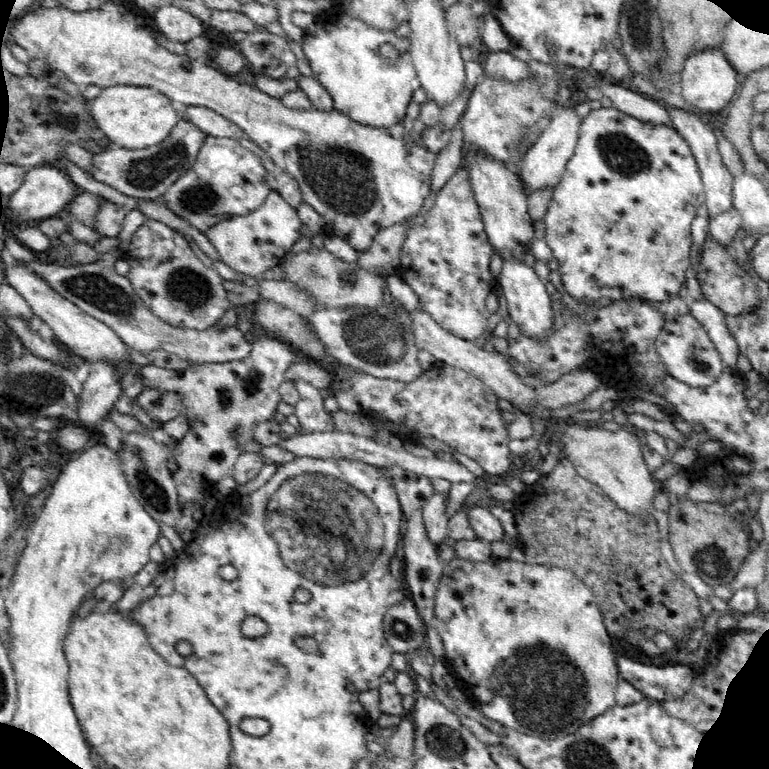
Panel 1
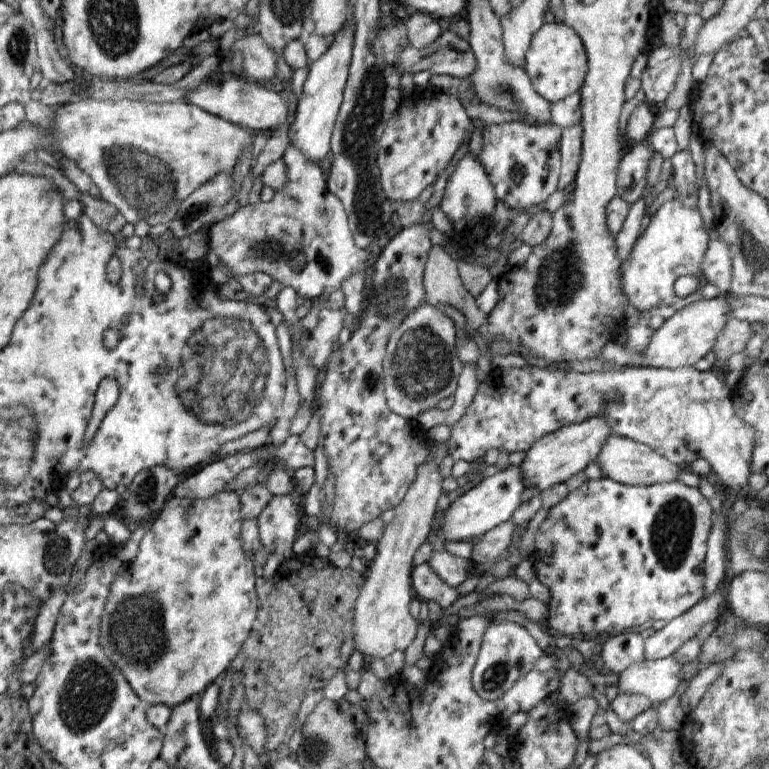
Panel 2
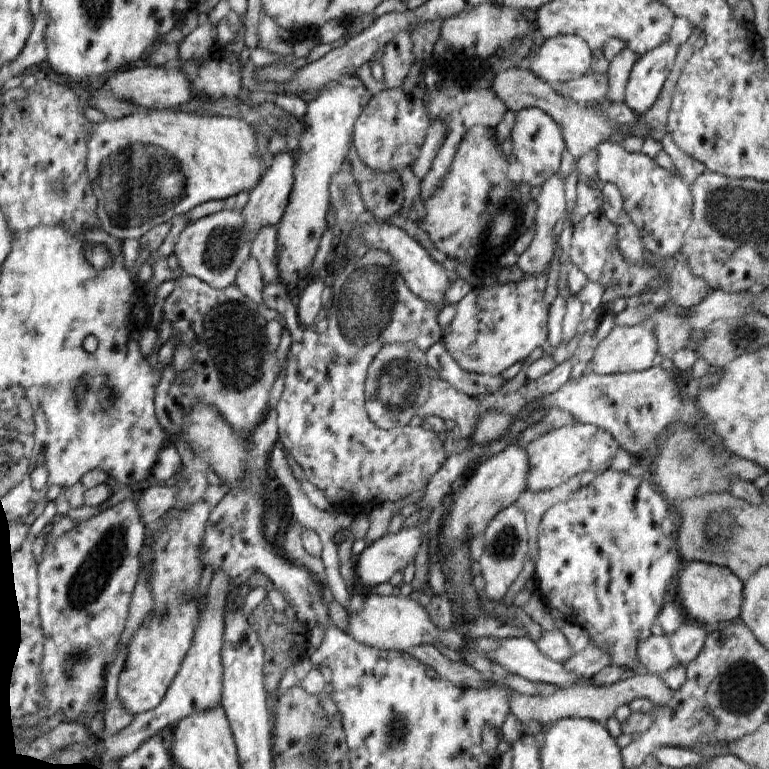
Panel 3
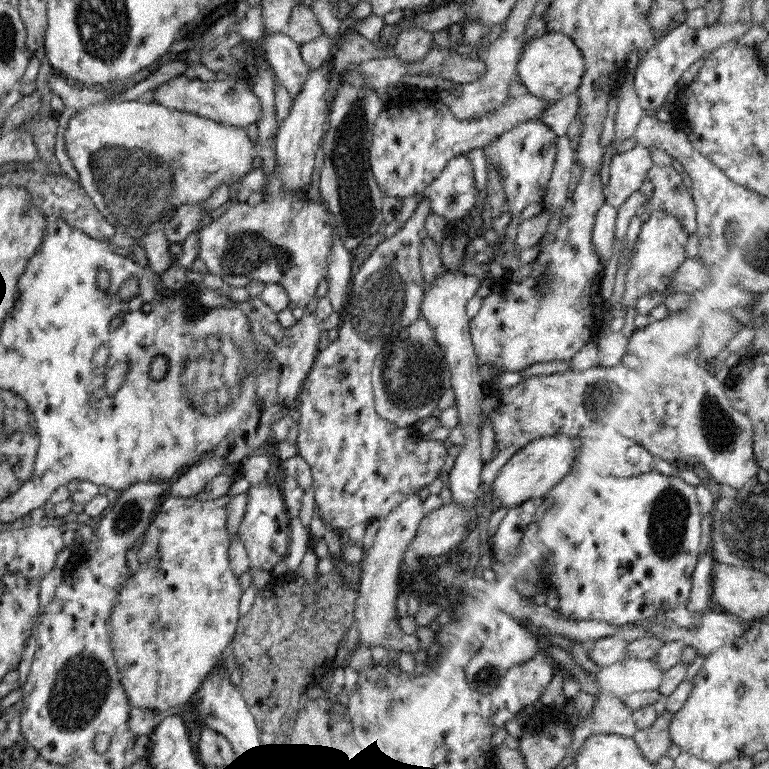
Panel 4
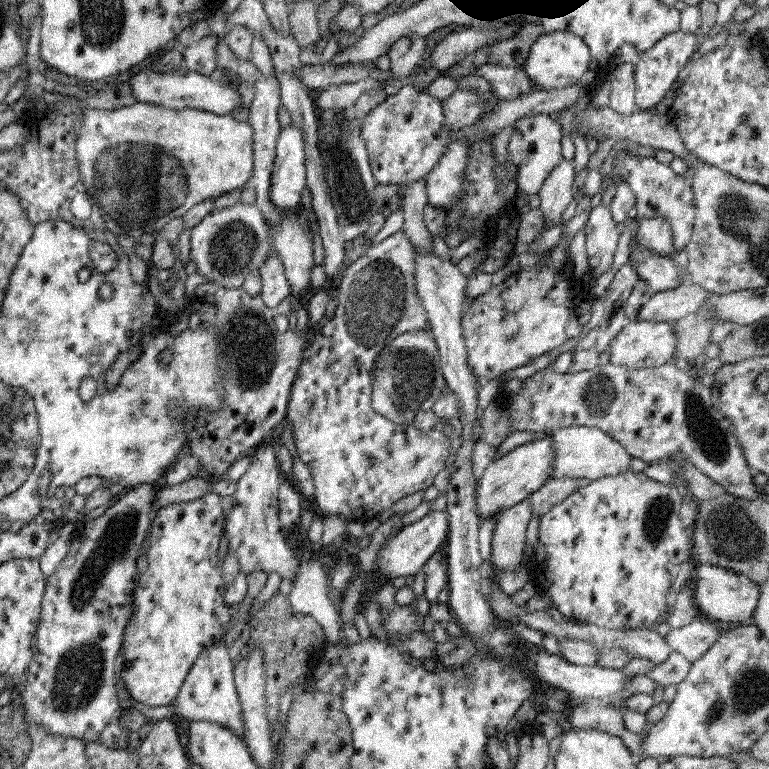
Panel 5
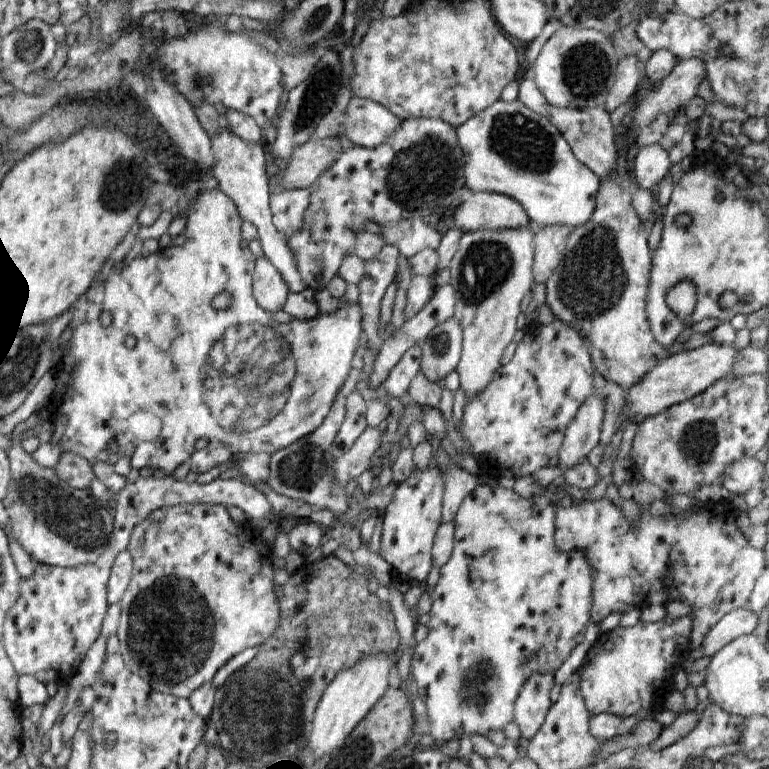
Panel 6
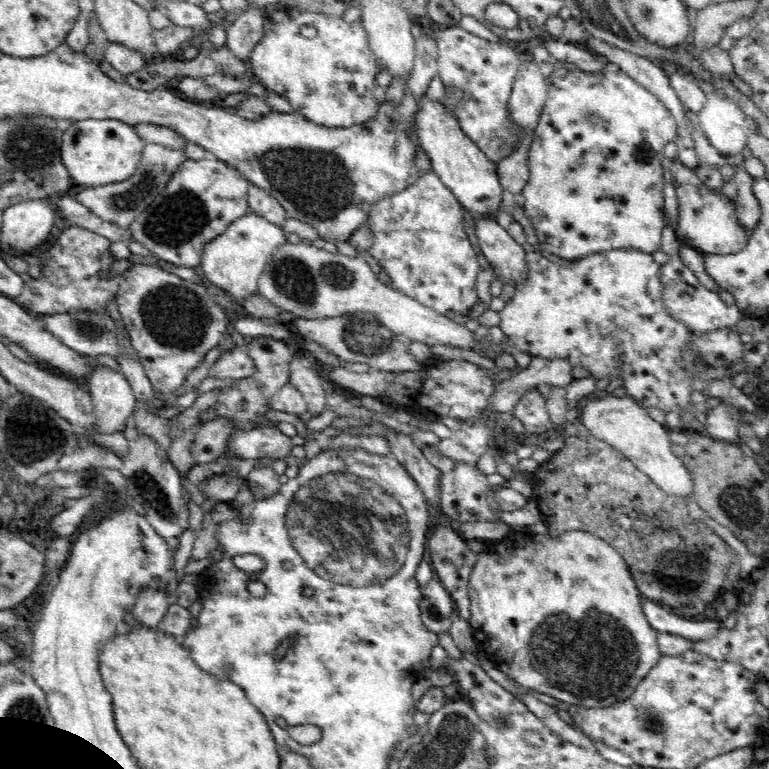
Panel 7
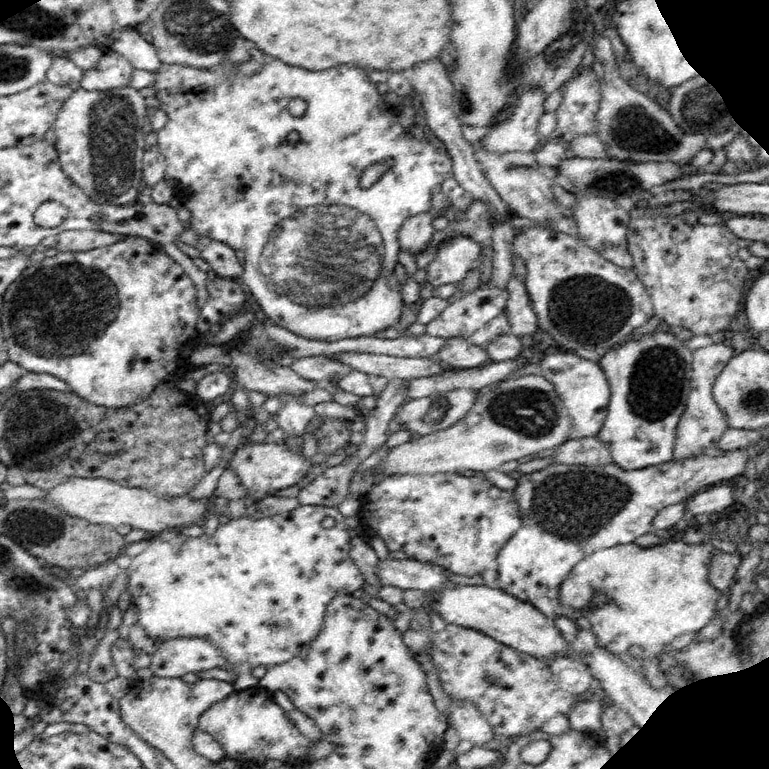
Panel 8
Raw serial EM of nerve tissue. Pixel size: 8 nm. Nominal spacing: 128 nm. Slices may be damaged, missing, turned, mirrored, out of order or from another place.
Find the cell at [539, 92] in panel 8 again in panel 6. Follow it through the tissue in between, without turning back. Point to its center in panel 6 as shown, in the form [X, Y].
[240, 167]

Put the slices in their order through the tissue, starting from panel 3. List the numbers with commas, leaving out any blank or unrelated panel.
3, 5, 4, 2, 1, 7, 8, 6

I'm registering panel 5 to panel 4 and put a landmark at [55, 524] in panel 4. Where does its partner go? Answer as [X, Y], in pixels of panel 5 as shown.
[59, 520]

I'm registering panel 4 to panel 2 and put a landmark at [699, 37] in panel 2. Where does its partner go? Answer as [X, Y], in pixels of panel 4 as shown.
[695, 41]

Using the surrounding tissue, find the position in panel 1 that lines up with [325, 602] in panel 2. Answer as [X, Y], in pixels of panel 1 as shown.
[571, 511]

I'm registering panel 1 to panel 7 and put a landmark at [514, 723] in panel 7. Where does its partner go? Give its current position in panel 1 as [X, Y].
[463, 738]

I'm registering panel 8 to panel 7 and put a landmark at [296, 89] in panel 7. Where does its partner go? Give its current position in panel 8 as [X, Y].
[641, 556]

